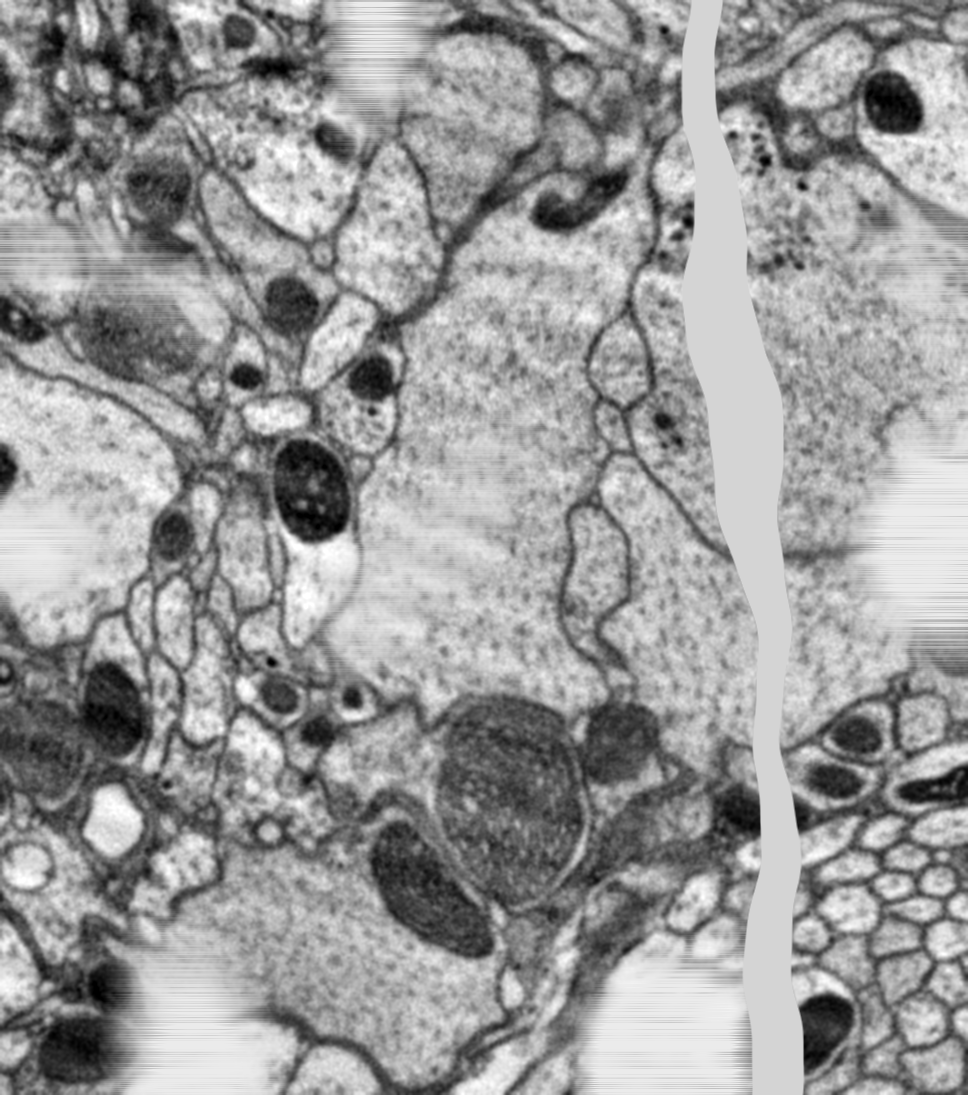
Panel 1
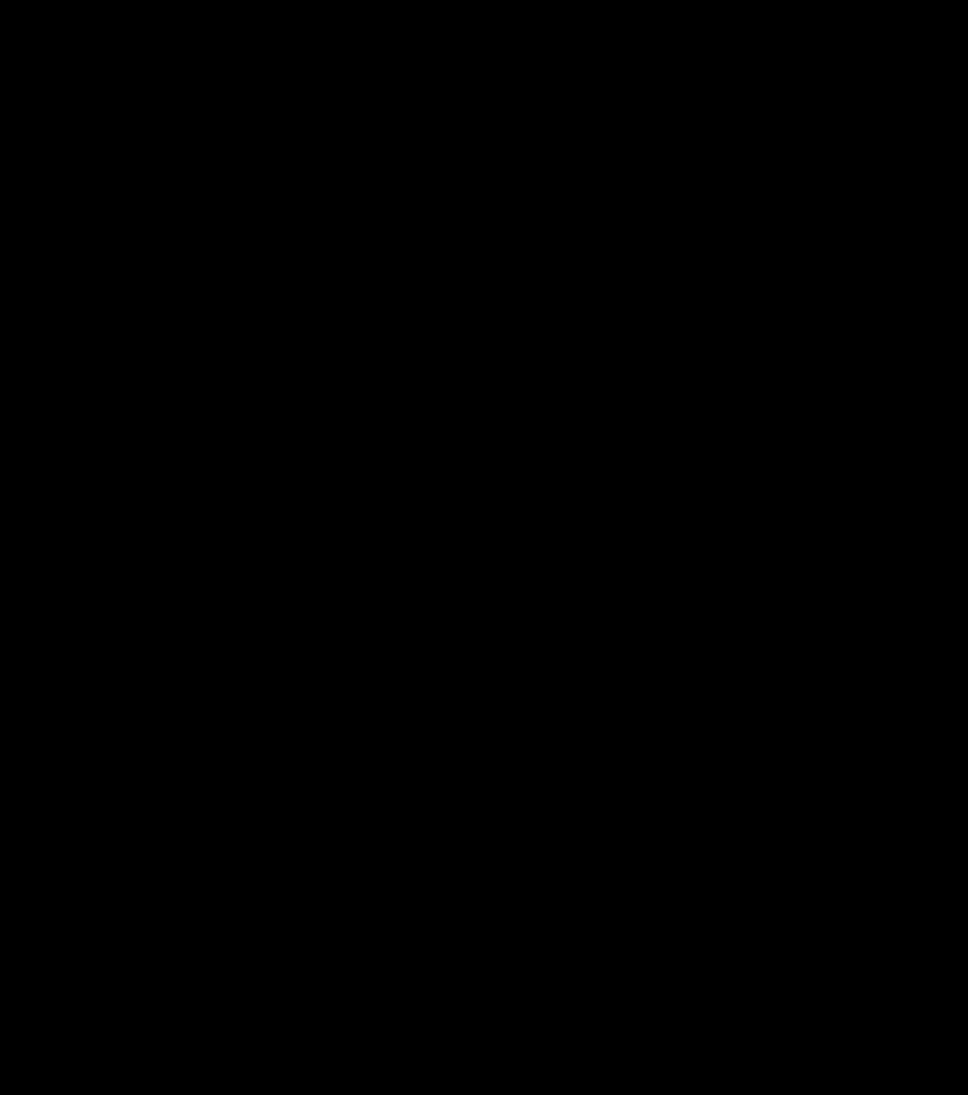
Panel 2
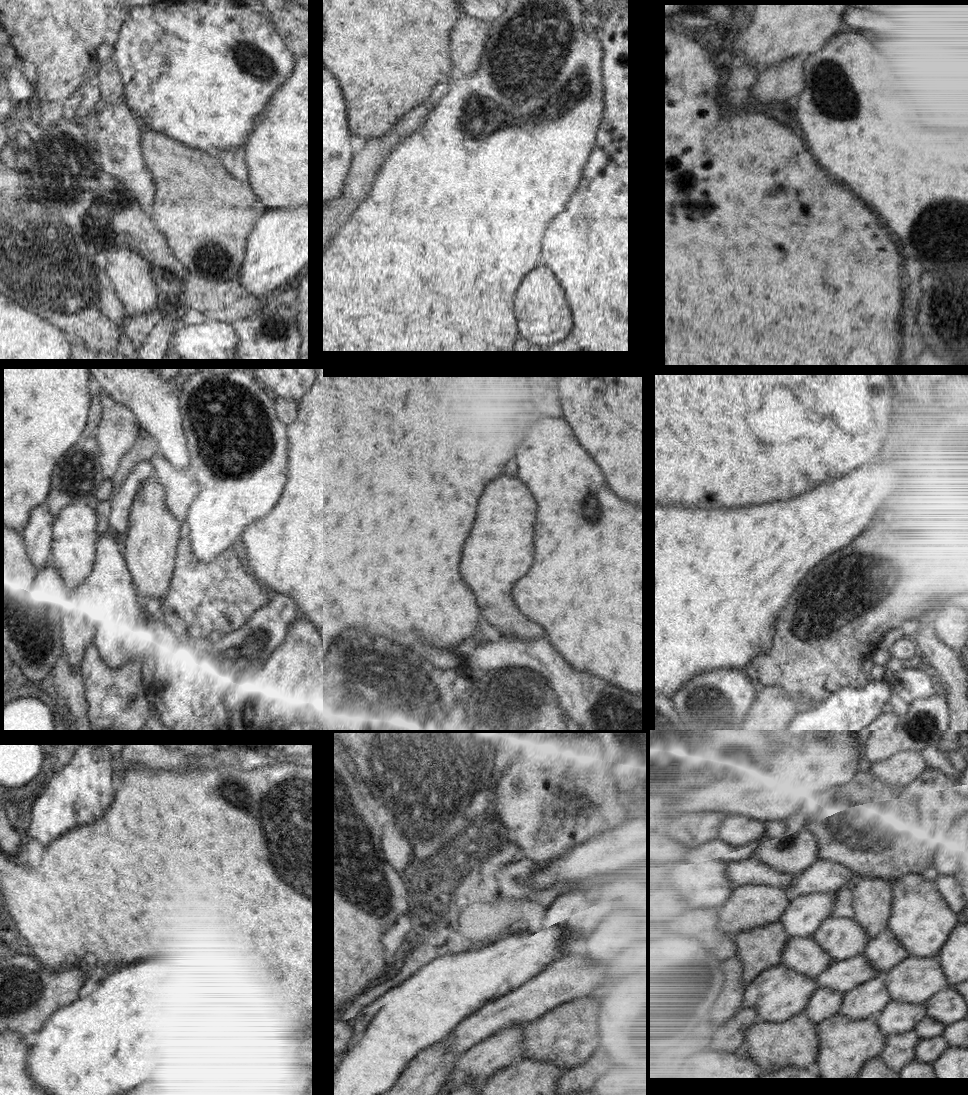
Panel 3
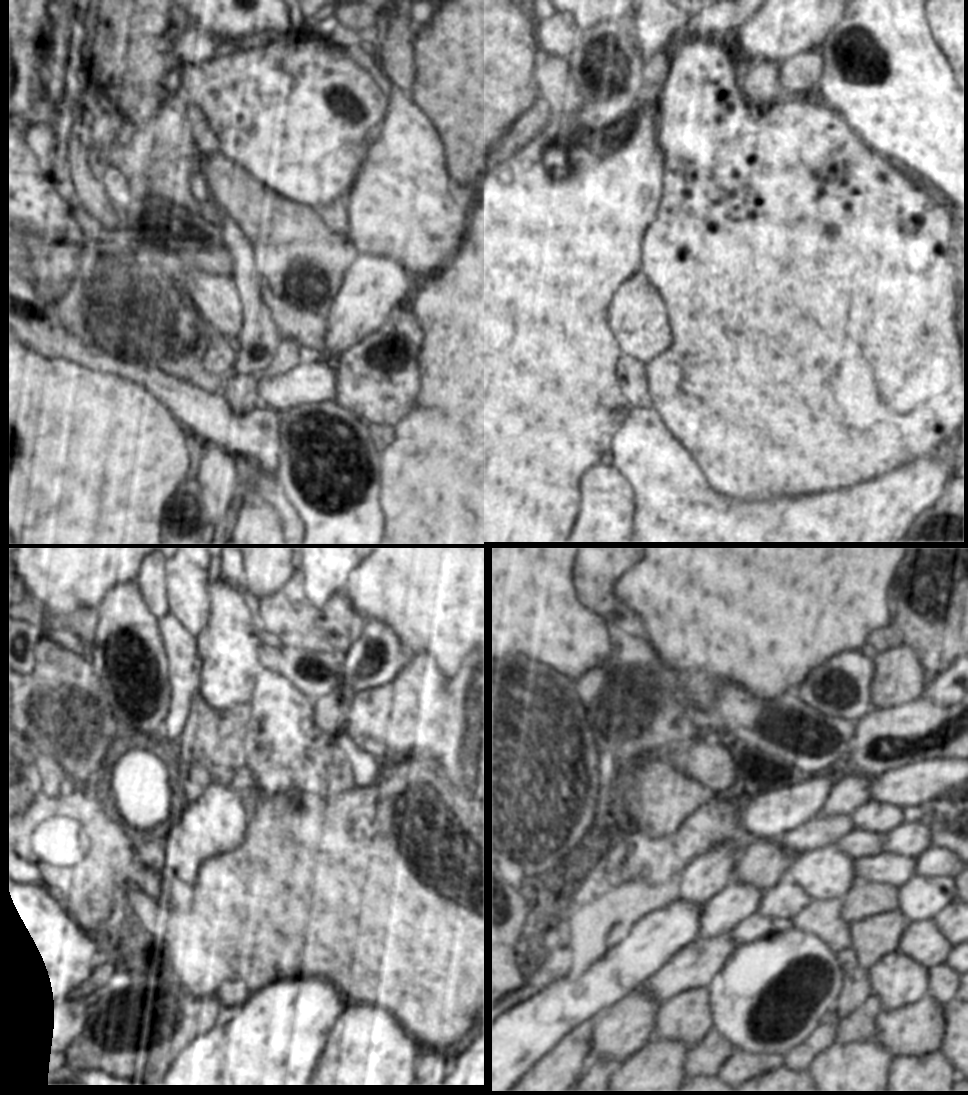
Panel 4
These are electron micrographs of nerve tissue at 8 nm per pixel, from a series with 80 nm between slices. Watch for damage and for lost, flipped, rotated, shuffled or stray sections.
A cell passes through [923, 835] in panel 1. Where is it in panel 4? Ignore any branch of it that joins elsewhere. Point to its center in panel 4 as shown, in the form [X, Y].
[914, 785]

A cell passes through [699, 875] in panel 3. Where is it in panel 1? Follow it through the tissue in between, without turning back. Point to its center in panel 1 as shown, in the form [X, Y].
[849, 909]

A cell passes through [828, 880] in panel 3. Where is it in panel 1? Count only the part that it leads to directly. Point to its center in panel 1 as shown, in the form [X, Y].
[967, 906]

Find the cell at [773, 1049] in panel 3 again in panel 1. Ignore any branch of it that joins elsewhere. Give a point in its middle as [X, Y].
[942, 1070]

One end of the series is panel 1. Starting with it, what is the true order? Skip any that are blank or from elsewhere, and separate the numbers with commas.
1, 4, 3

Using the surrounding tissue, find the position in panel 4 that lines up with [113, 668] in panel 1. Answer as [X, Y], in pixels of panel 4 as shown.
[129, 641]

